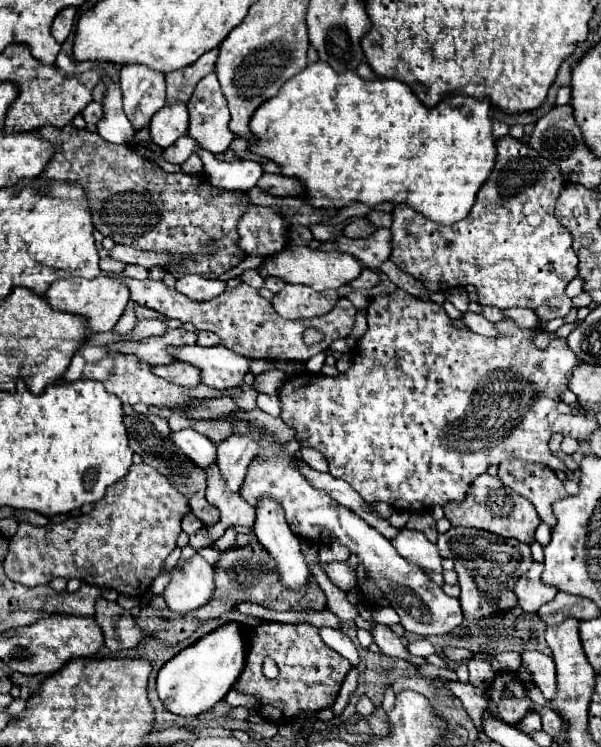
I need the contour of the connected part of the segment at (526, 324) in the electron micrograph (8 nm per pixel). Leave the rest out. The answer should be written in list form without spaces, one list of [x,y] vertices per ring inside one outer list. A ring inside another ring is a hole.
[[[507,309],[503,313],[509,319],[513,319],[521,329],[535,329],[537,327],[537,315],[531,309]]]

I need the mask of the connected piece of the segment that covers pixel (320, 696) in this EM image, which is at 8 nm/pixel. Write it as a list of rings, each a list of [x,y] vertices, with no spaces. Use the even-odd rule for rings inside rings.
[[[269,621],[257,625],[251,631],[247,639],[245,667],[233,689],[259,699],[257,713],[263,715],[265,721],[275,725],[287,725],[293,723],[303,713],[331,707],[349,671],[351,671],[351,663],[321,641],[315,625],[311,623],[291,625],[291,623]],[[265,657],[273,657],[273,661],[277,663],[279,667],[277,679],[265,679],[261,671]]]

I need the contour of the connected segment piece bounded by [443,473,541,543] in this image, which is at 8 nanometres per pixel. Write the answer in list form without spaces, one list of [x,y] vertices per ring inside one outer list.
[[[483,473],[473,481],[473,485],[469,487],[463,501],[447,503],[447,505],[443,505],[443,511],[453,527],[485,529],[499,537],[513,537],[523,543],[533,543],[535,529],[541,523],[535,507],[525,497],[521,497],[513,489],[501,485],[501,479],[491,477],[489,473]]]

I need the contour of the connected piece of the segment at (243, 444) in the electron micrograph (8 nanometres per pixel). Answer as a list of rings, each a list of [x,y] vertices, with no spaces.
[[[231,435],[217,445],[217,465],[229,487],[229,491],[239,491],[245,479],[251,459],[259,453],[257,443],[251,437]]]

